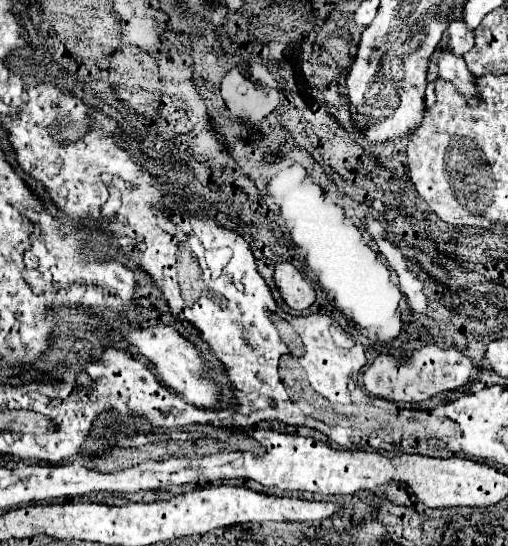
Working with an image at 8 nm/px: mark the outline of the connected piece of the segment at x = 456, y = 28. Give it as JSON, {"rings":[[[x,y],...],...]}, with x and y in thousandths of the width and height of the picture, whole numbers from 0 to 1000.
{"rings":[[[911,38],[888,42],[880,57],[884,57],[884,90],[896,101],[911,104],[931,86],[931,60],[919,57],[919,49],[915,49]]]}

